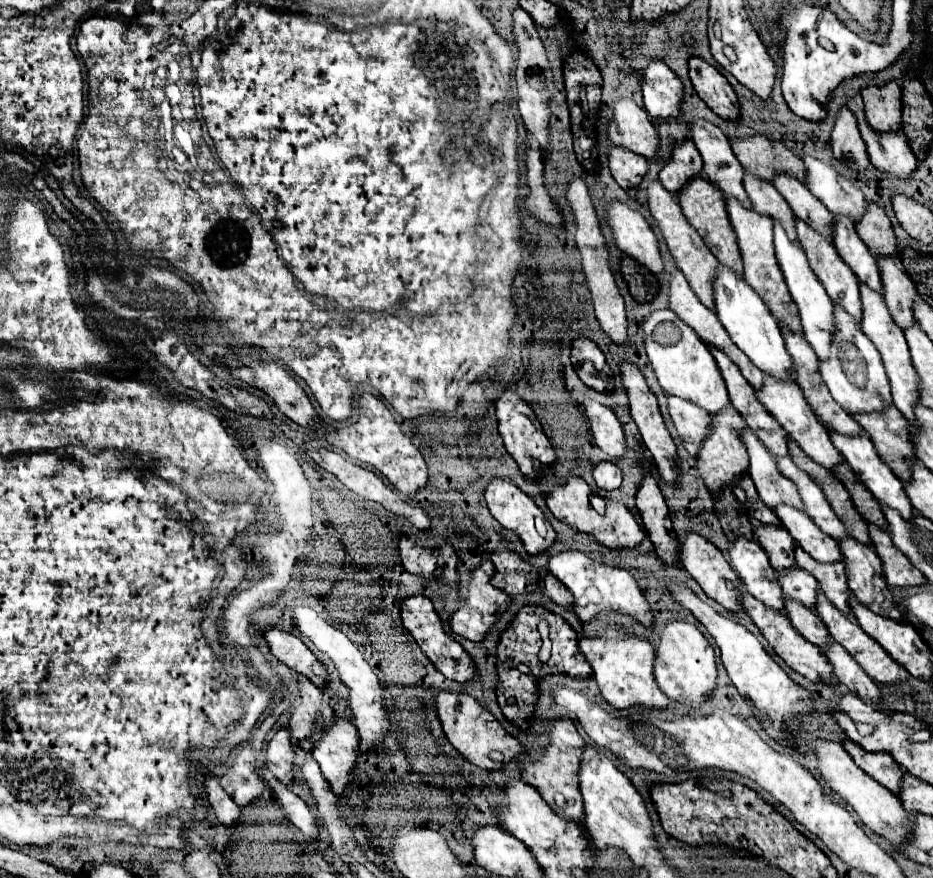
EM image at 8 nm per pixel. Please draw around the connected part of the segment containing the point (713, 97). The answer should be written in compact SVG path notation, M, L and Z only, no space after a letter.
M689 58L689 76L699 98L721 118L737 118L737 96L725 76L703 58Z

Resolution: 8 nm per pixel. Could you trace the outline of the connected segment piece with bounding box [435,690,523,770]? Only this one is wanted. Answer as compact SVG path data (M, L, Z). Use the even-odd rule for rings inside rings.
M439 690L435 696L435 708L437 716L441 720L443 732L447 740L475 766L487 768L487 770L497 770L503 766L503 762L509 762L511 758L523 754L521 744L505 732L505 728L499 724L499 720L483 708L477 698L463 694L463 692L453 692L453 690Z

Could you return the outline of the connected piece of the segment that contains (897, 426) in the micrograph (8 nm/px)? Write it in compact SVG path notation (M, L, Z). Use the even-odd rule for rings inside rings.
M889 406L883 412L851 414L861 424L865 434L875 444L879 458L893 470L901 480L909 478L909 458L915 458L913 446L909 446L909 422L895 408Z

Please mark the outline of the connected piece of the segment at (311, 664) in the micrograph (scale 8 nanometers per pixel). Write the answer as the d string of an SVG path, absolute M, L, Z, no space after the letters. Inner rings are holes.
M269 628L265 630L265 640L273 652L283 664L287 664L291 670L307 676L317 688L325 684L327 672L323 664L313 656L313 652L293 634L279 630L279 628Z

